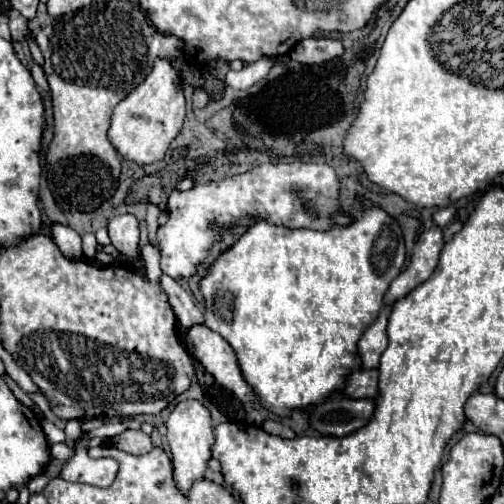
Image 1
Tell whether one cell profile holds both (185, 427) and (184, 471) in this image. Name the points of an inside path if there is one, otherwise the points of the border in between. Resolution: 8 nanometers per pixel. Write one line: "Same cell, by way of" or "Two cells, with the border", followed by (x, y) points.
Same cell, by way of (191, 434)

